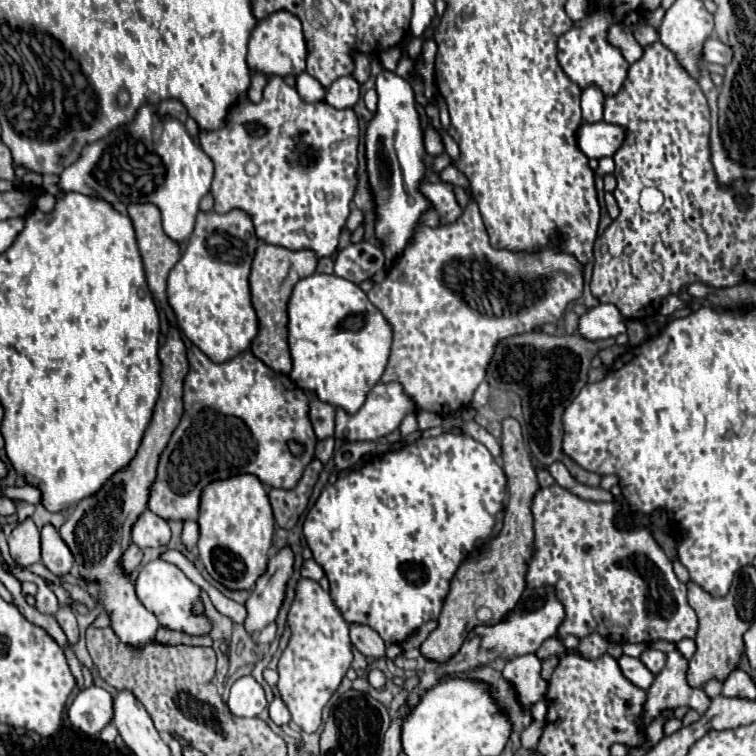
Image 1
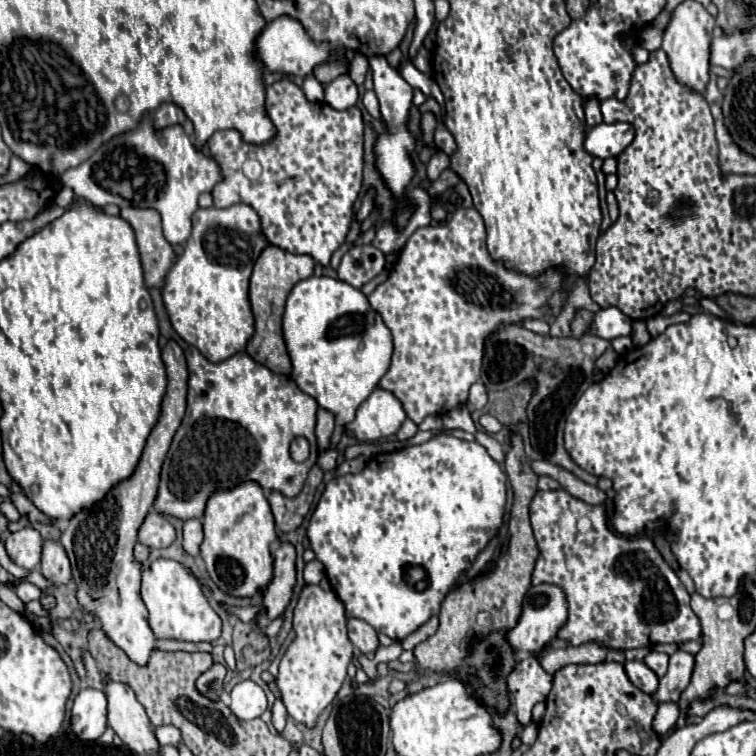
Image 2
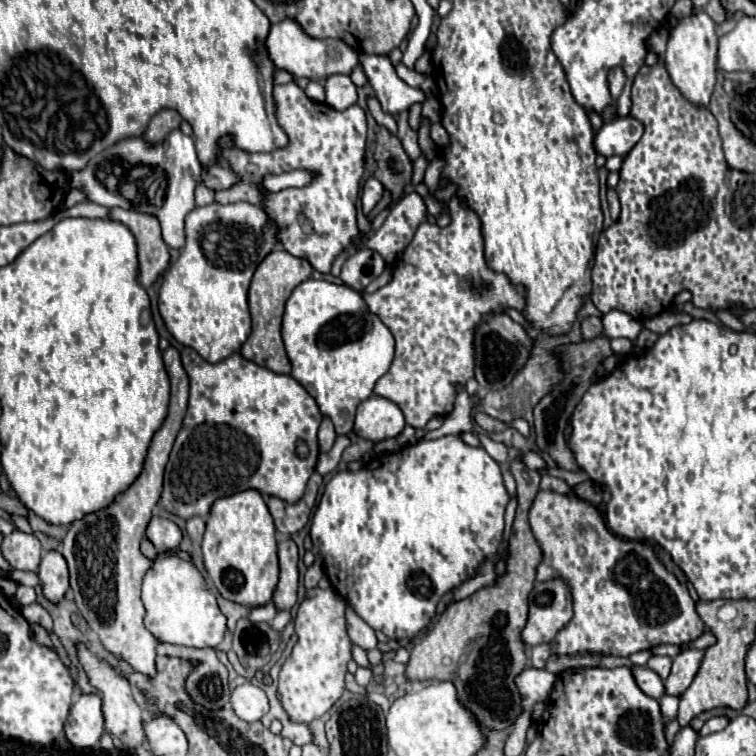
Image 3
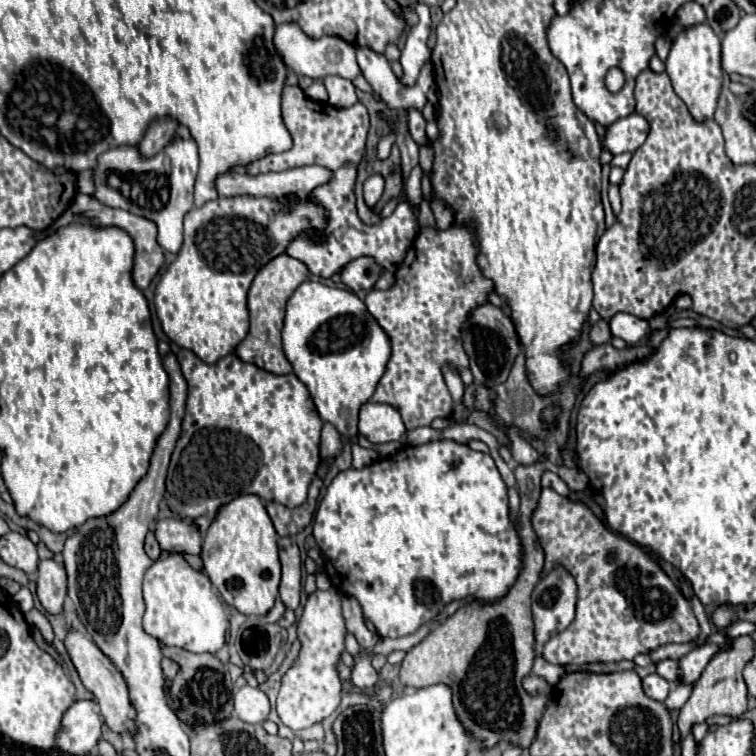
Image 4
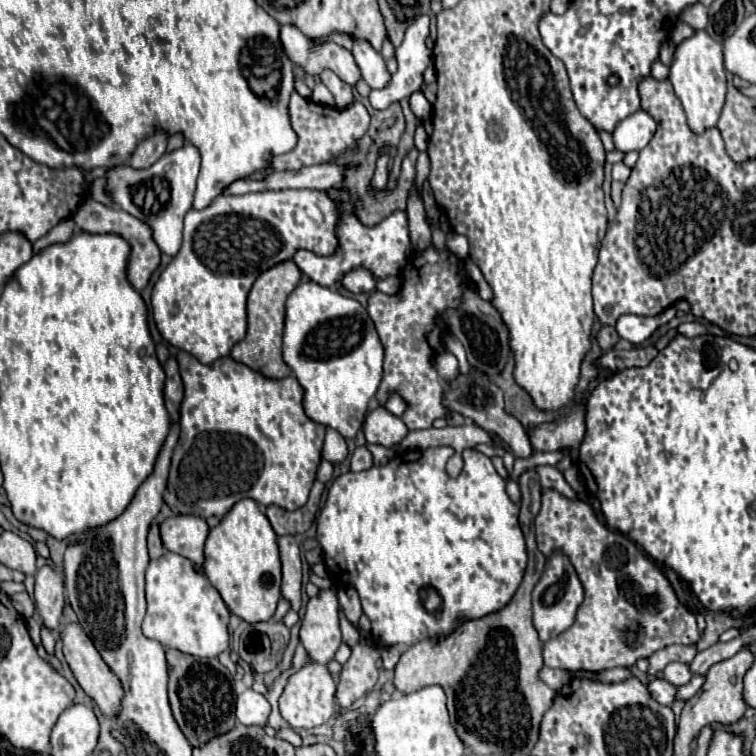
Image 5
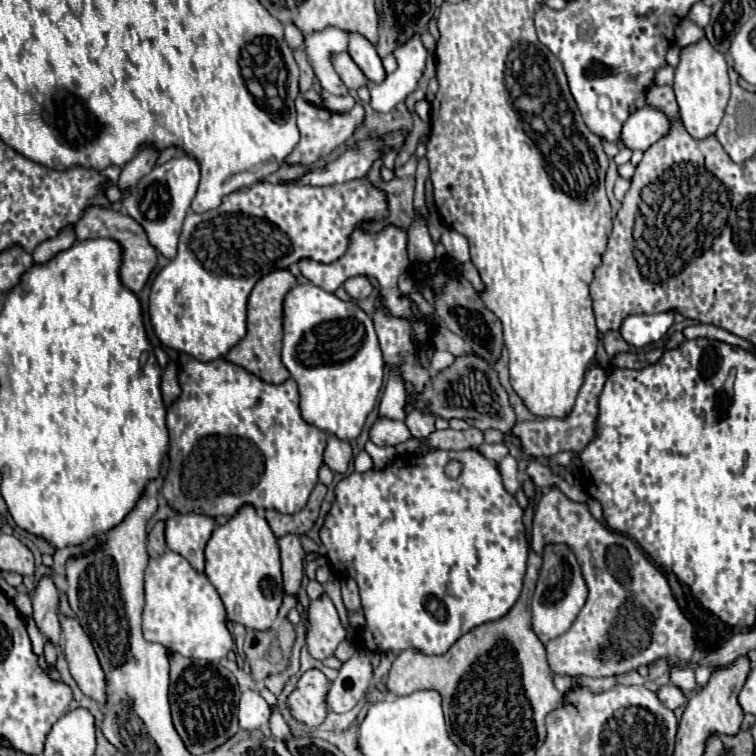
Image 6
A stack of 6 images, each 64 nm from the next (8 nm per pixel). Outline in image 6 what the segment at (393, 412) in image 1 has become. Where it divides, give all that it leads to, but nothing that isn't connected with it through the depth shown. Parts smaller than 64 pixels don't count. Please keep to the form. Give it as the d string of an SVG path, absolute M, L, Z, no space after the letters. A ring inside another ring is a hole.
M376 420L370 430L370 440L378 446L398 446L406 442L412 434L402 420Z

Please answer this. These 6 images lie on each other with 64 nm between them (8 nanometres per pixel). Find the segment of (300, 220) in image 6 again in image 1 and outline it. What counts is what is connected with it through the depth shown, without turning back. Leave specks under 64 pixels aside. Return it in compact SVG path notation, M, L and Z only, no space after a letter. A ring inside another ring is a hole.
M230 210L226 214L220 212L198 212L196 226L188 244L183 251L178 264L168 274L168 304L176 316L176 326L180 332L196 344L212 362L226 362L236 354L248 350L250 342L258 332L258 318L250 302L250 288L248 288L248 274L254 252L258 248L258 238L254 232L254 224L250 214L244 210Z

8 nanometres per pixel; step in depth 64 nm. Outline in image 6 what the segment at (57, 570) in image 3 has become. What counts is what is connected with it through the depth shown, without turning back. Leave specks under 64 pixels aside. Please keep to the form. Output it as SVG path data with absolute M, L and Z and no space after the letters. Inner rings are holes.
M44 576L36 588L36 594L32 596L32 618L38 626L38 630L44 634L44 638L52 644L60 644L60 622L58 622L58 590L54 586L54 580L50 576Z

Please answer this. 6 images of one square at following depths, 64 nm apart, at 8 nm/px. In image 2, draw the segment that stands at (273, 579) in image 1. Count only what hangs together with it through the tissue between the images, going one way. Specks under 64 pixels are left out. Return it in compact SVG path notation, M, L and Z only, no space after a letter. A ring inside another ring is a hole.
M280 542L274 550L274 580L262 594L262 604L266 612L258 618L258 624L264 628L270 620L280 616L292 600L296 584L296 550L290 542Z

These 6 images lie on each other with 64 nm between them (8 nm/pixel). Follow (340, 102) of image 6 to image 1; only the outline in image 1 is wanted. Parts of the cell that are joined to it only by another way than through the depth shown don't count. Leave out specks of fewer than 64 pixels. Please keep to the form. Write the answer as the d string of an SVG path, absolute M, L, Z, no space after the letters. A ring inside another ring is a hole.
M302 72L298 76L296 90L306 102L322 102L326 96L326 90L322 88L322 84L314 76L308 76L308 72Z

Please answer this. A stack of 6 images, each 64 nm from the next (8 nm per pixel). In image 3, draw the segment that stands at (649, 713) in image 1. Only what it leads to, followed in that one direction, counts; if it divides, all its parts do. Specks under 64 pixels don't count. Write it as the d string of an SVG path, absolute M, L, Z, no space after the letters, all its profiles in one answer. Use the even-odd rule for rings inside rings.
M684 648L672 664L672 672L668 676L666 684L666 694L682 694L694 680L696 672L700 670L700 660L704 660L704 650L698 648Z

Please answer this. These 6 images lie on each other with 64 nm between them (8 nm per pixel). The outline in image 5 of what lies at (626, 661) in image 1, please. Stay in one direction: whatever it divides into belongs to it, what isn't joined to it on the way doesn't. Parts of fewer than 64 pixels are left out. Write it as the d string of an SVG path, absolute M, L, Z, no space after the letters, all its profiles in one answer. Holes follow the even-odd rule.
M660 678L652 680L652 682L648 684L648 690L650 690L652 698L654 698L656 702L664 704L664 706L672 706L674 700L676 700L676 686L668 684L666 680L660 680Z

